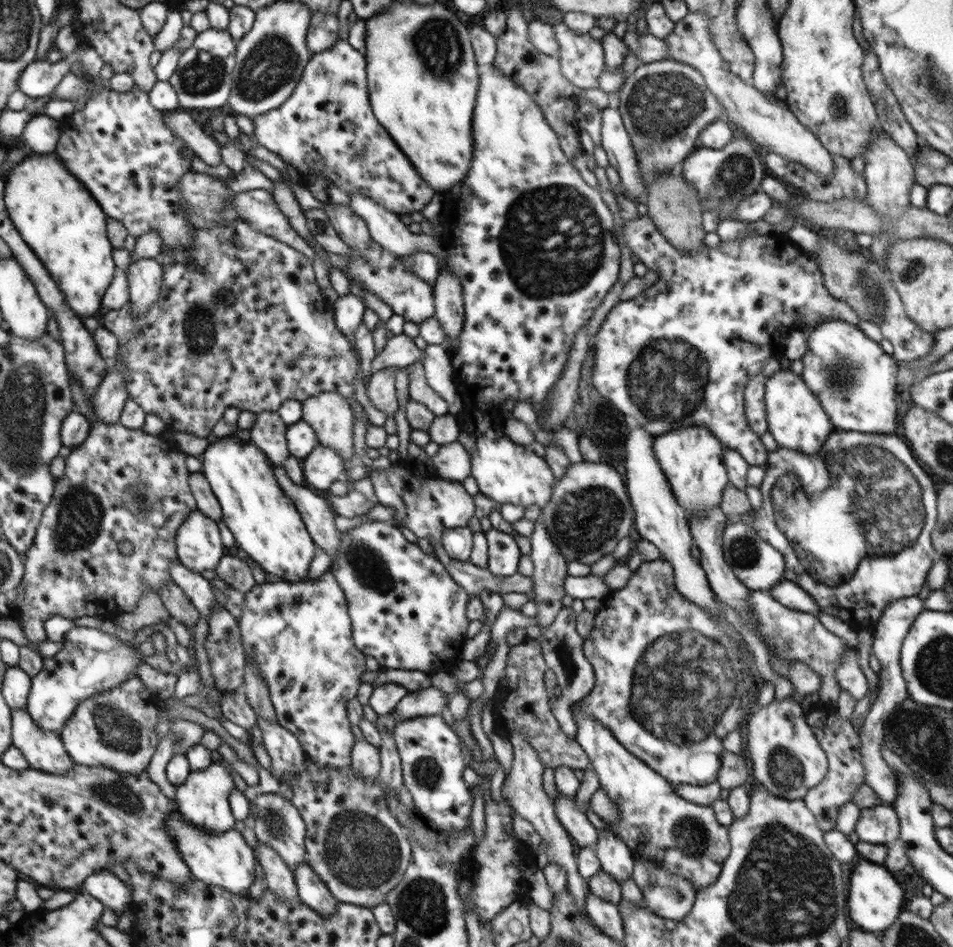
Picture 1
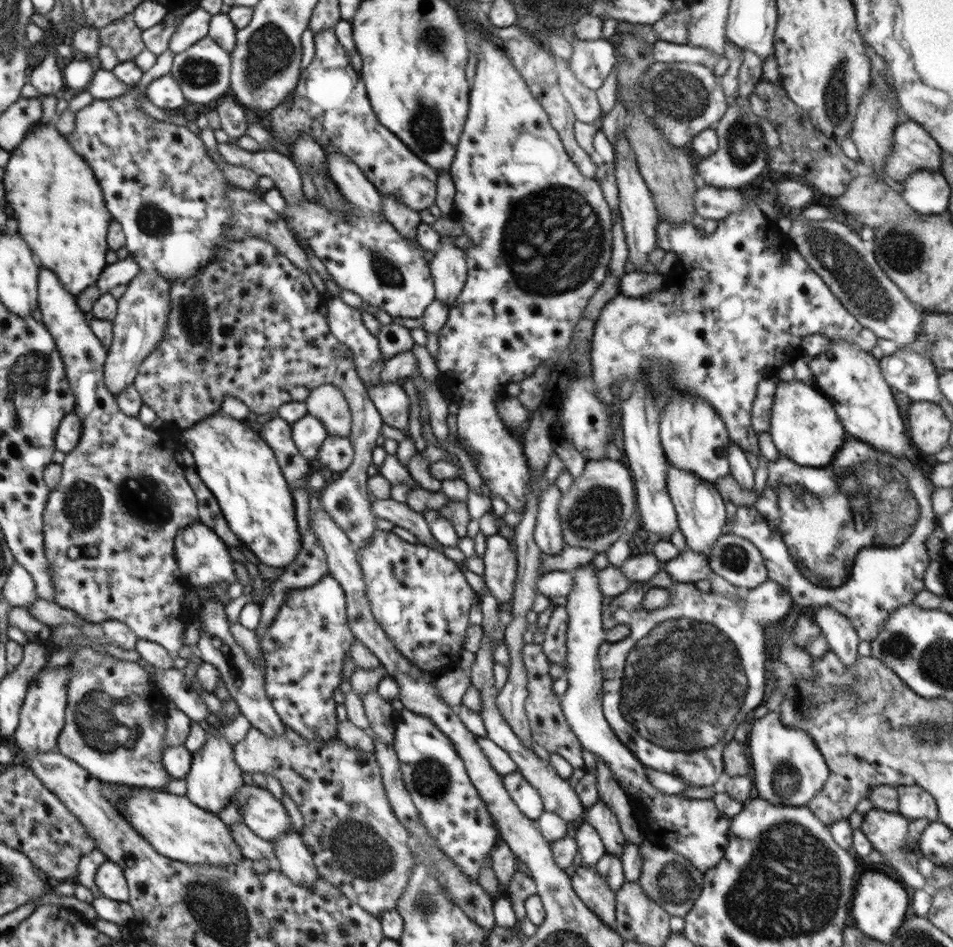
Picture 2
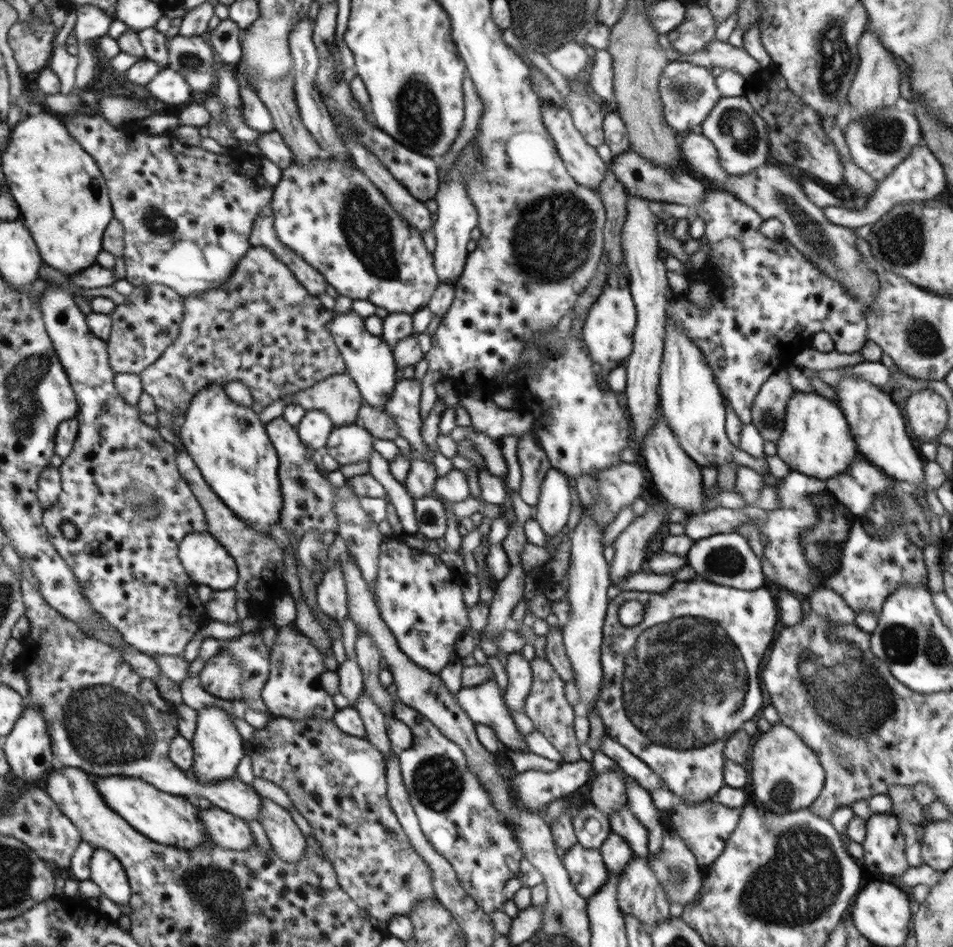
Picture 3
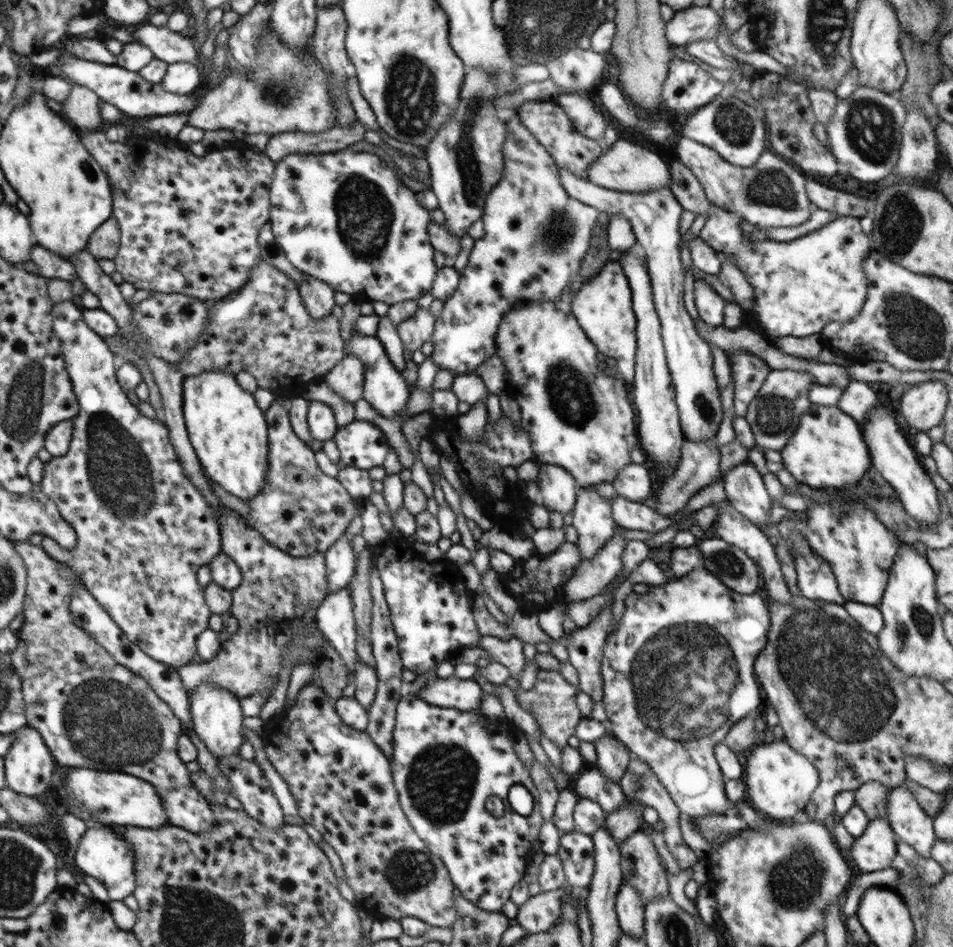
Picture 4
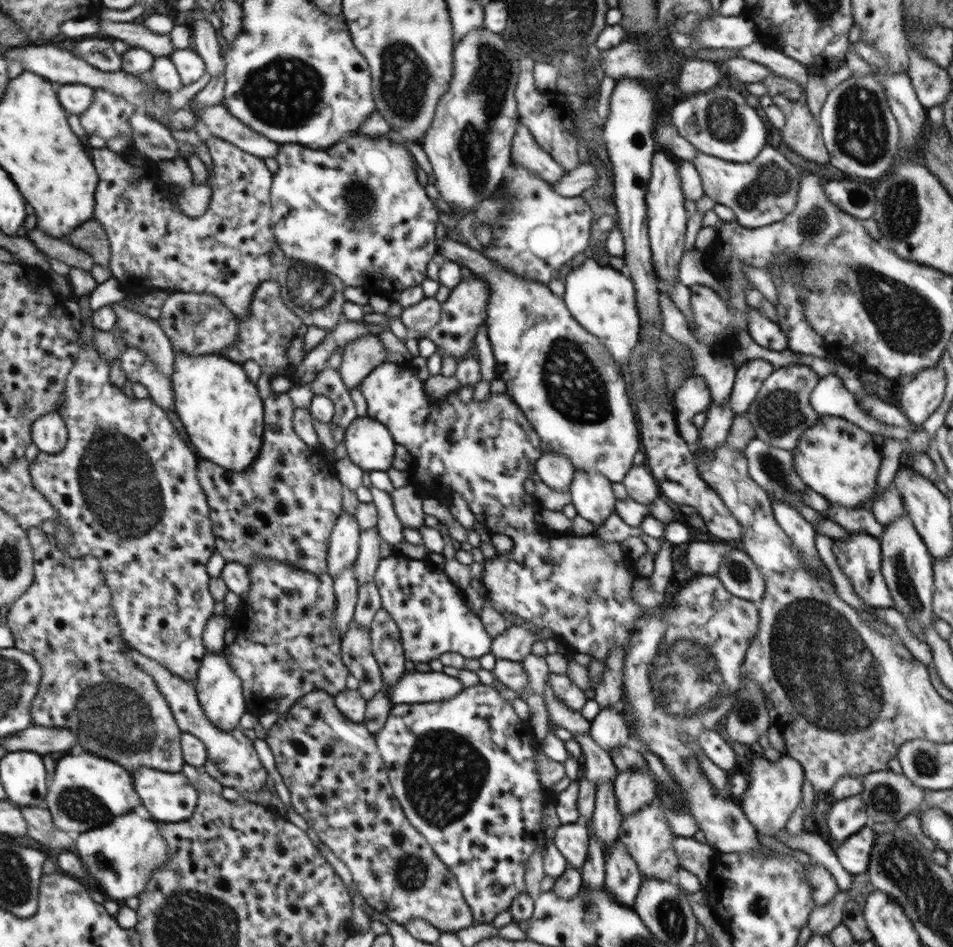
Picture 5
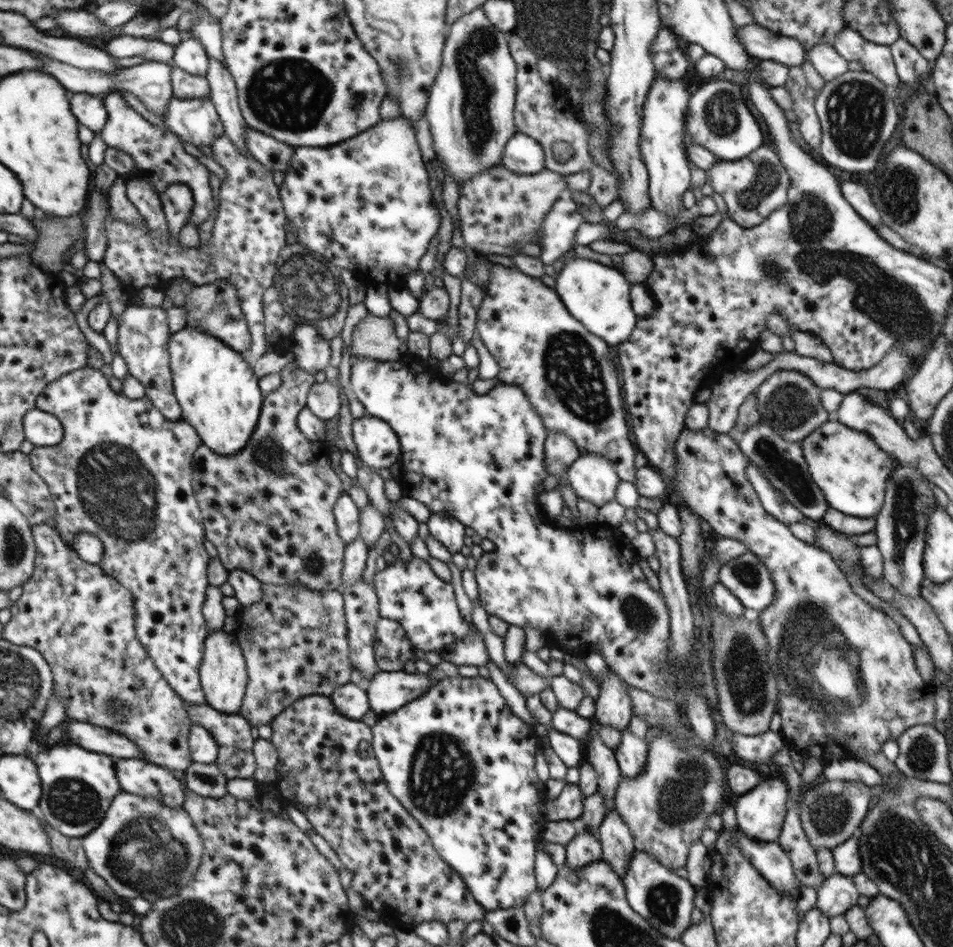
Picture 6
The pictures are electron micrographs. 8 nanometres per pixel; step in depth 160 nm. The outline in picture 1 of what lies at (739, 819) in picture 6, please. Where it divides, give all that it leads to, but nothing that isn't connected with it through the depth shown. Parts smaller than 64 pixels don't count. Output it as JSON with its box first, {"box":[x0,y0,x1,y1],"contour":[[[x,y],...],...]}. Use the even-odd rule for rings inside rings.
{"box":[746,697,829,799],"contour":[[[792,697],[774,699],[754,712],[748,720],[746,746],[754,764],[755,780],[782,799],[803,799],[810,789],[823,781],[829,771],[825,750],[806,723],[807,713],[801,705]]]}

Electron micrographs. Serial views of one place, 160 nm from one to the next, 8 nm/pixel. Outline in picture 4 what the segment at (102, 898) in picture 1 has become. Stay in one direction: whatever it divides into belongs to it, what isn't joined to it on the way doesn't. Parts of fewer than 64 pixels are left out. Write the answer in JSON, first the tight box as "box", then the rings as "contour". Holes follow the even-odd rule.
{"box":[74,826,136,901],"contour":[[[100,826],[86,829],[80,839],[74,862],[86,875],[97,878],[106,887],[111,901],[122,901],[136,892],[136,854],[133,854],[133,846],[129,846],[129,842],[112,828]]]}

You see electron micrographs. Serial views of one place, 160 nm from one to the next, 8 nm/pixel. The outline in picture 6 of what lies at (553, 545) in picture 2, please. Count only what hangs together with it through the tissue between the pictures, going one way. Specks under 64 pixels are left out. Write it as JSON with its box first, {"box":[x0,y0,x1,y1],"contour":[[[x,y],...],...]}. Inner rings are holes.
{"box":[545,430,580,475],"contour":[[[548,430],[545,440],[546,471],[550,475],[565,475],[568,468],[580,457],[576,443],[561,432]]]}

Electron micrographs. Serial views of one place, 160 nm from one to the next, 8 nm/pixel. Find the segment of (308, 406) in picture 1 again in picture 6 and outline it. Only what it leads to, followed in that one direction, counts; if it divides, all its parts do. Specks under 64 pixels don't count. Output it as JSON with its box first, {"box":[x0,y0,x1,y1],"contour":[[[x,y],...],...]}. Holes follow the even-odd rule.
{"box":[351,313,407,361],"contour":[[[368,313],[353,328],[351,356],[355,358],[398,361],[406,353],[407,344],[396,337],[390,317],[378,317]]]}

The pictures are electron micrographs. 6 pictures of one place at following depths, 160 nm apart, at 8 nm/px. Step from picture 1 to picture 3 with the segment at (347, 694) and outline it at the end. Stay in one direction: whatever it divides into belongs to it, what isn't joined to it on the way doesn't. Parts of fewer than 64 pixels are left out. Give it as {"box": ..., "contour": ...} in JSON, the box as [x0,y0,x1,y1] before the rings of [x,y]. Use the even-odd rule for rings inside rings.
{"box":[261,564,348,721],"contour":[[[339,564],[324,572],[317,588],[317,603],[319,610],[332,619],[340,621],[348,616],[346,580]],[[290,623],[279,627],[270,655],[271,671],[261,690],[261,697],[270,714],[302,721],[306,718],[332,719],[337,708],[332,695],[322,688],[319,678],[327,671],[324,656],[312,640]]]}

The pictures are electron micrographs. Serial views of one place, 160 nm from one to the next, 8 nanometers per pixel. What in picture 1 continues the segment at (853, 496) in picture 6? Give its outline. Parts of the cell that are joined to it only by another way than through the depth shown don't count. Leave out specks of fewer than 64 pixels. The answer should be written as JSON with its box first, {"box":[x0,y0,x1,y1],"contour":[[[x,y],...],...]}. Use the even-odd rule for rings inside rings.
{"box":[764,369,836,456],"contour":[[[780,369],[766,379],[764,396],[767,430],[782,449],[794,450],[806,456],[818,454],[824,448],[829,434],[836,430],[801,375]]]}

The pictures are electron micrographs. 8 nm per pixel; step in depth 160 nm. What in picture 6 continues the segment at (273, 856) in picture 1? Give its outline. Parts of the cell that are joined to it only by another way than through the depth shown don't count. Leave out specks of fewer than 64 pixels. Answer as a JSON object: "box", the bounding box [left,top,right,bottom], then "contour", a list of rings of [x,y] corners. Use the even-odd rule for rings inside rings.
{"box":[115,758,186,808],"contour":[[[116,758],[115,761],[122,790],[159,800],[169,808],[183,806],[186,797],[182,778],[142,759]]]}

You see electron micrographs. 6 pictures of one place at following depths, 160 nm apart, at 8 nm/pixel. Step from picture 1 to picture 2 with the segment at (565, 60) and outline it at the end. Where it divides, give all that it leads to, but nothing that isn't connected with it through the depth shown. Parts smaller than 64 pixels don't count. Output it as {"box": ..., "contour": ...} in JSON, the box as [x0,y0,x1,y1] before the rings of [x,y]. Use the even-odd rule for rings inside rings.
{"box":[569,40,617,90],"contour":[[[572,40],[569,69],[572,74],[590,90],[598,90],[612,67],[617,64],[617,56],[609,40]]]}

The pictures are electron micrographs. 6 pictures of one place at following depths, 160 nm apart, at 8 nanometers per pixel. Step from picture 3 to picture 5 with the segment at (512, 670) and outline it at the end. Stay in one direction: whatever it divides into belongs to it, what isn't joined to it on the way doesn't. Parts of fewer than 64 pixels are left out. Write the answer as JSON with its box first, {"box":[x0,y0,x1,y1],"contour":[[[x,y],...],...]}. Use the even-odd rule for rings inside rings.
{"box":[491,625,538,662],"contour":[[[510,625],[502,634],[492,639],[491,653],[498,660],[521,662],[531,653],[532,644],[536,641],[538,637],[528,629],[519,625]]]}

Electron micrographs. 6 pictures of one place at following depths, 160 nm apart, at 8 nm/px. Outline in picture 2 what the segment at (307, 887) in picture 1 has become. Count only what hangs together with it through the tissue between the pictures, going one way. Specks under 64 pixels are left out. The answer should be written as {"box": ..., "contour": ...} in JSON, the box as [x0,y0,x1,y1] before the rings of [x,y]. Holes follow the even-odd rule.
{"box":[274,830,320,886],"contour":[[[289,830],[275,840],[274,846],[278,869],[298,886],[313,886],[320,876],[301,833]]]}

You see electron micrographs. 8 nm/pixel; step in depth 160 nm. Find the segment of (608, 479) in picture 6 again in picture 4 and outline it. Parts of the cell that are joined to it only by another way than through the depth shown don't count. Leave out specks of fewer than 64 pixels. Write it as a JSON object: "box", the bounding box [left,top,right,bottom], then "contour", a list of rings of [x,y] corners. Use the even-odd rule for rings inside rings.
{"box":[572,486,614,560],"contour":[[[595,486],[578,488],[572,514],[572,525],[578,533],[579,553],[583,560],[594,558],[595,554],[614,535],[614,518],[612,506],[599,496]]]}

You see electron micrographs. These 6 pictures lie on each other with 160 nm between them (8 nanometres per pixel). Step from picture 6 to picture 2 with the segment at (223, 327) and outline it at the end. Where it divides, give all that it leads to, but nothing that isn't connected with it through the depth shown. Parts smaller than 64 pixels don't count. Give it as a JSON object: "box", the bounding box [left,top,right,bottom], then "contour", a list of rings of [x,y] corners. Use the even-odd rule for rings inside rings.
{"box":[105,271,172,398],"contour":[[[139,271],[127,285],[128,287],[123,297],[118,299],[117,317],[112,320],[113,341],[109,346],[109,358],[105,361],[106,385],[116,398],[136,380],[142,361],[153,352],[162,340],[164,329],[169,321],[169,314],[172,312],[171,284],[161,274],[156,271]]]}

